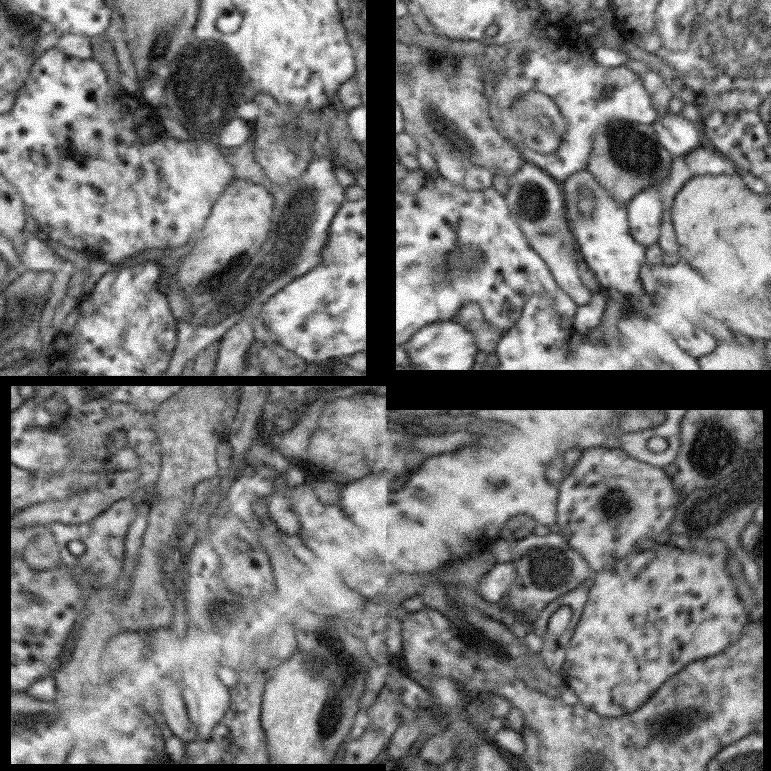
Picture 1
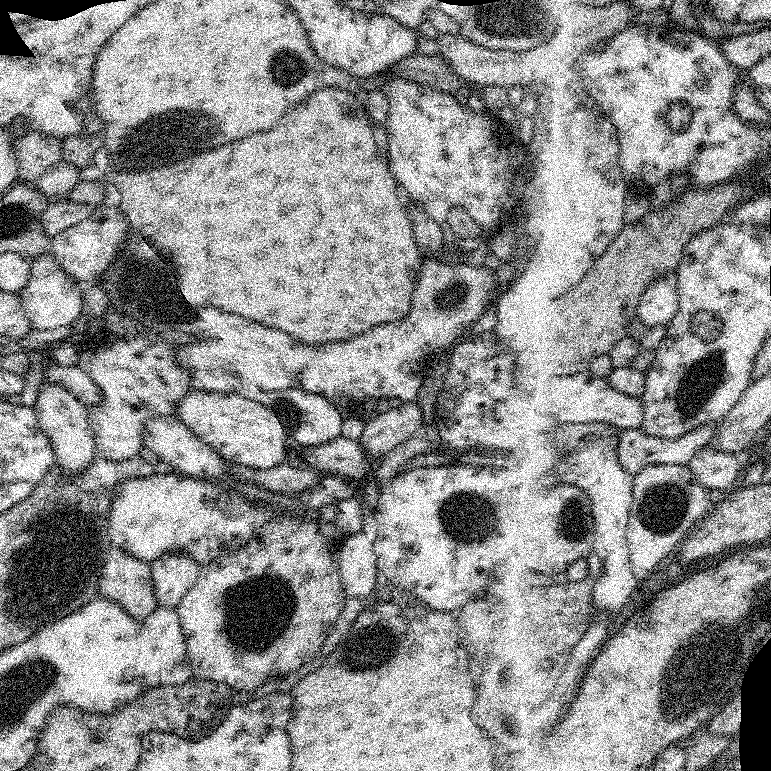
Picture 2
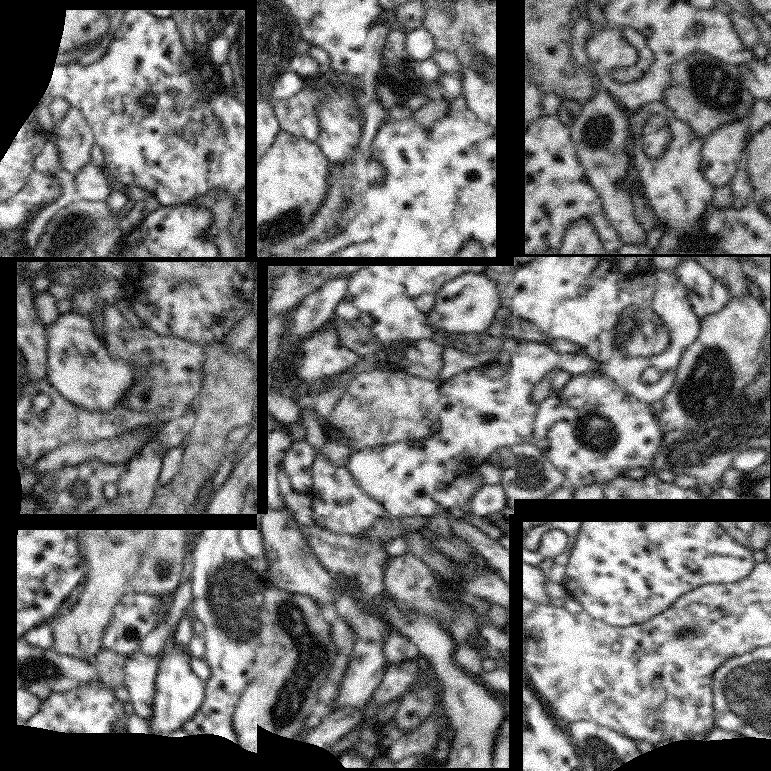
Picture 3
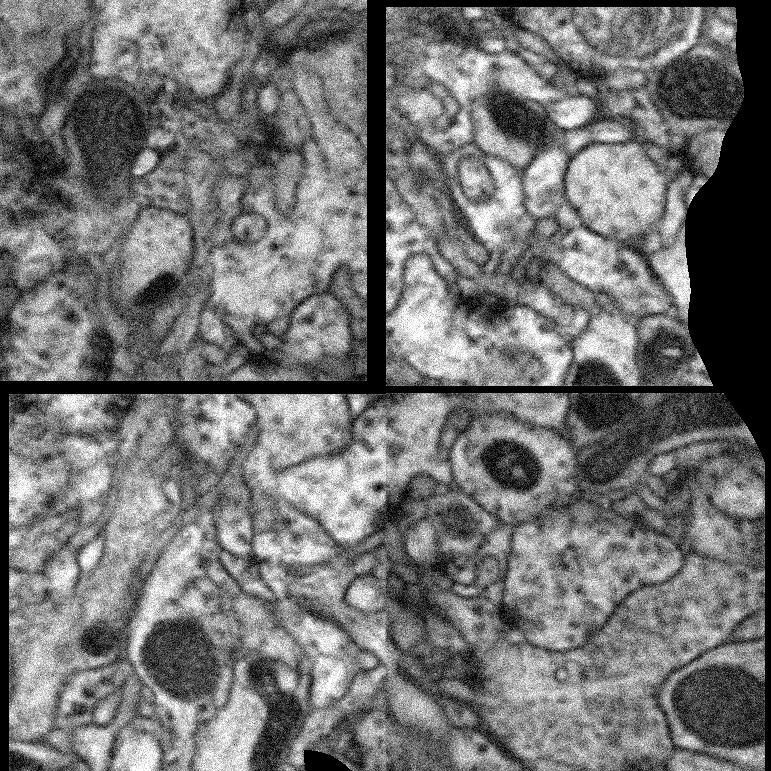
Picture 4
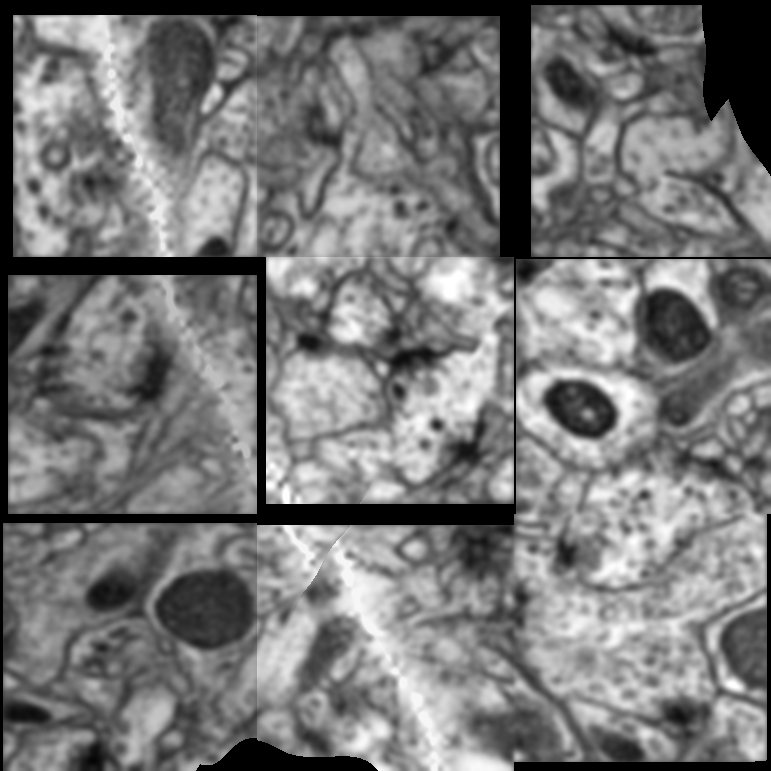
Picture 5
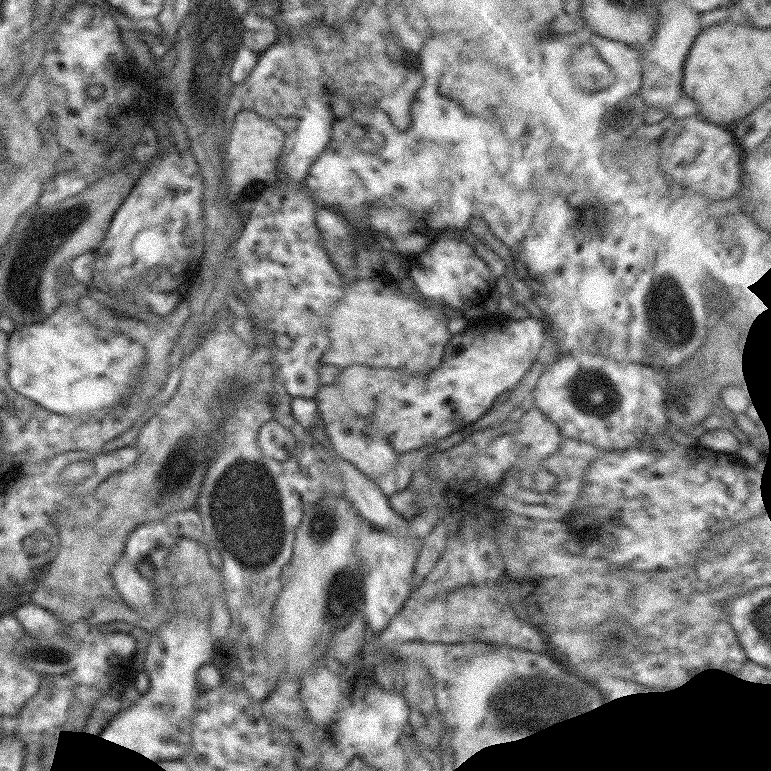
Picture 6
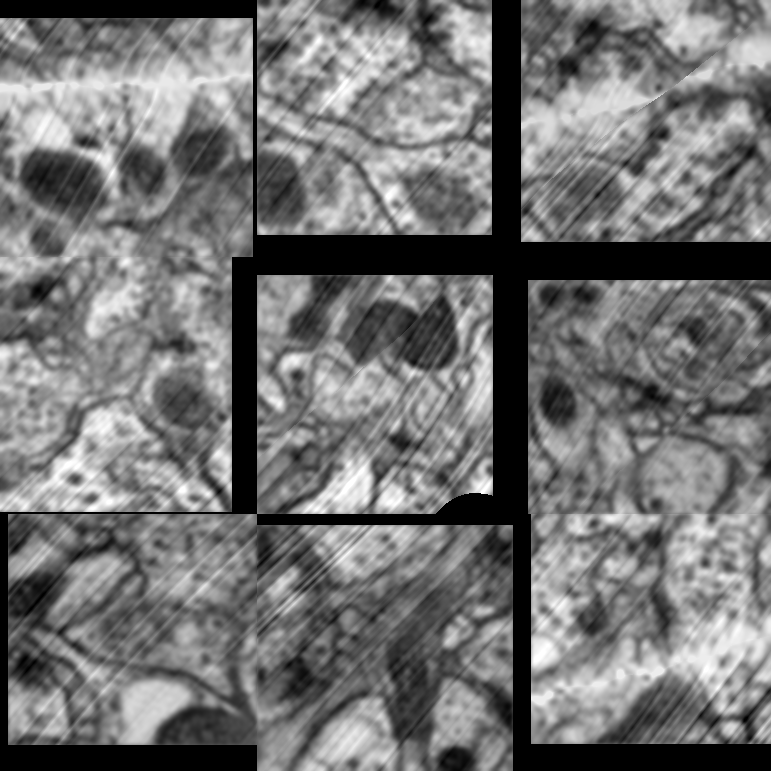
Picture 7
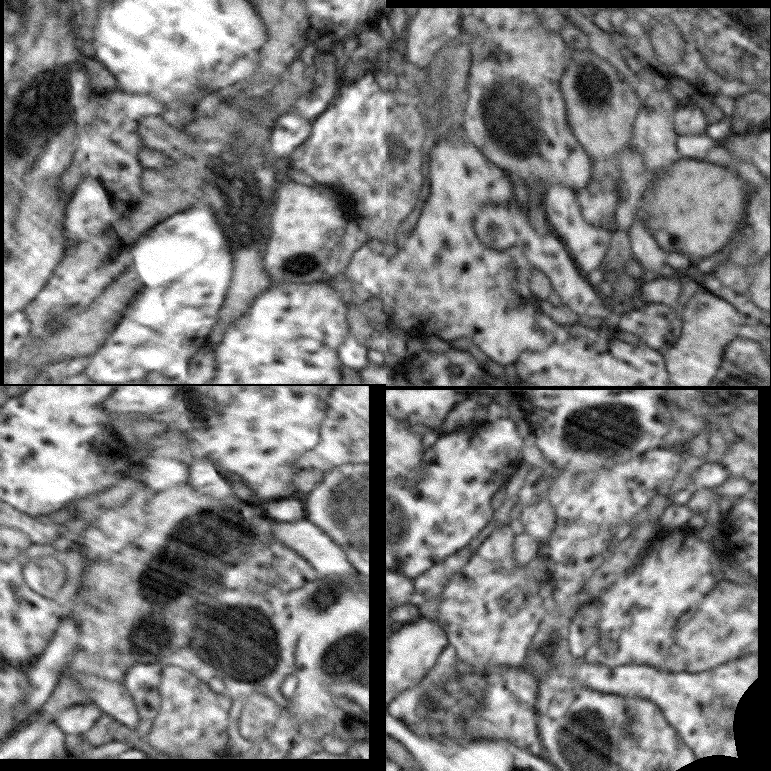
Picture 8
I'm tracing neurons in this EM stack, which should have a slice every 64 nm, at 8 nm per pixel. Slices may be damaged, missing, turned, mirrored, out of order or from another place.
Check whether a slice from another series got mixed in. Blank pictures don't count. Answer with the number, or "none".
2

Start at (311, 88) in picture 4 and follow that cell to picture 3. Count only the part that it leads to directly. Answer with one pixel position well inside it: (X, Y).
(490, 105)

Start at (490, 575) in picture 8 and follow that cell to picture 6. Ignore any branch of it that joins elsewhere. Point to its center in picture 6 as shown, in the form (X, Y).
(466, 505)

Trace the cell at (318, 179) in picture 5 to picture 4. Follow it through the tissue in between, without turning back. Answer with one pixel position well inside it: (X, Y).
(286, 175)

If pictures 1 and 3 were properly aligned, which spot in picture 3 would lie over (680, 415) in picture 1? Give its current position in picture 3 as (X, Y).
(684, 345)

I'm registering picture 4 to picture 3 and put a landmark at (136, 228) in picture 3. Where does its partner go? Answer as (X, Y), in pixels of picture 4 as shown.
(4, 321)

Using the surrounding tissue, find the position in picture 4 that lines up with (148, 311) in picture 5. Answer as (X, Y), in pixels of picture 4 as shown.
(89, 315)

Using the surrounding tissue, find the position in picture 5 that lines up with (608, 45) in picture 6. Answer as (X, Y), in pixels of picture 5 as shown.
(552, 131)

